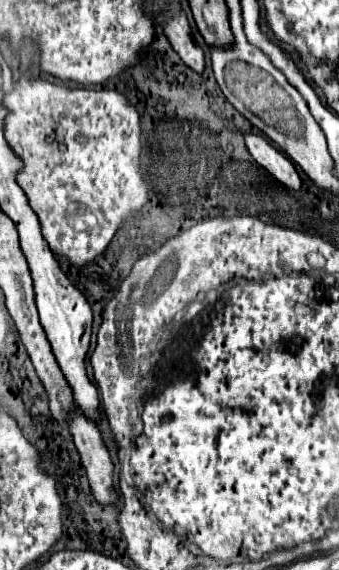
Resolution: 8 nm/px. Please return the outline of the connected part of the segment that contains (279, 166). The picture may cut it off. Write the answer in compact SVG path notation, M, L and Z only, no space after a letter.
M245 134L245 142L247 142L247 148L249 148L251 156L275 180L279 180L283 186L287 186L291 190L301 188L301 178L299 178L293 162L281 150L277 150L271 142L267 142L263 136L257 136L257 134Z

